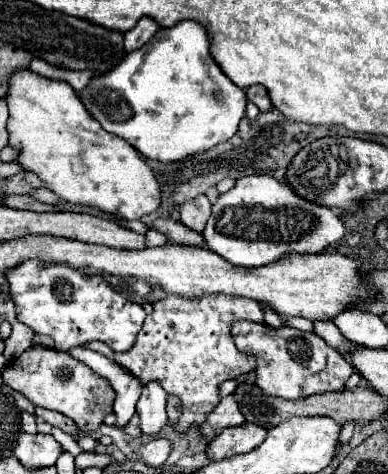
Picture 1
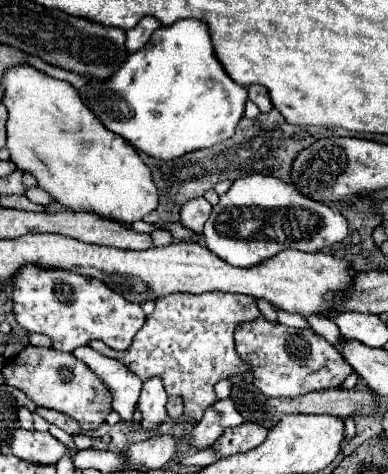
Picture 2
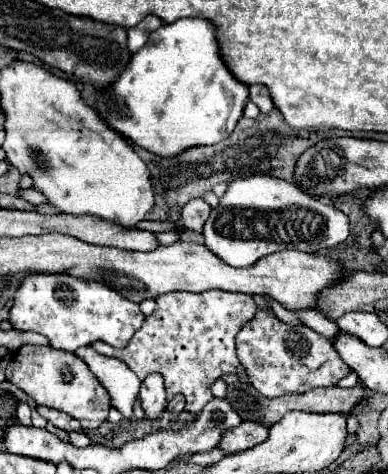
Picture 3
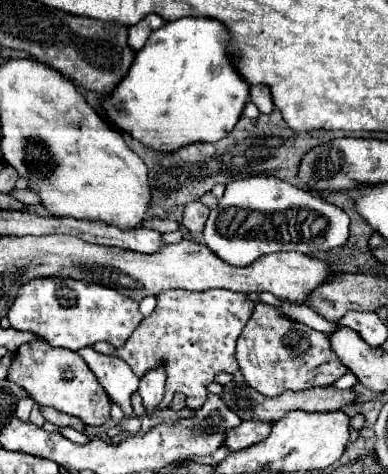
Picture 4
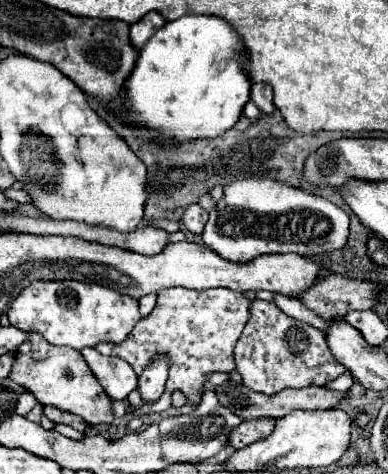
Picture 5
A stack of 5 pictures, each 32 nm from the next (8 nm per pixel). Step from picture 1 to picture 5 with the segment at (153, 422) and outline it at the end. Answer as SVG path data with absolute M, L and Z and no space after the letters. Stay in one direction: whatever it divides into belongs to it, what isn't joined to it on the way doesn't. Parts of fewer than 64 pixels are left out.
M166 354L154 356L150 364L142 370L138 378L138 390L146 402L154 402L164 392L164 384L168 380L168 366L170 358Z

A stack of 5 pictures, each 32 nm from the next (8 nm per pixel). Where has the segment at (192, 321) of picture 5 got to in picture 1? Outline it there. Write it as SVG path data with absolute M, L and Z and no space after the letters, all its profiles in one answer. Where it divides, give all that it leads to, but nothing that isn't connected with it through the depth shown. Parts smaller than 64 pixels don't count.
M168 296L168 300L160 300L154 304L154 312L146 316L144 326L136 336L136 344L128 352L114 352L102 342L86 344L86 348L92 348L102 356L118 362L120 366L130 370L142 384L158 380L168 394L180 396L184 412L178 420L178 426L186 430L188 426L202 424L210 408L220 402L218 384L222 380L232 380L254 370L252 356L240 354L234 346L230 330L236 320L264 322L264 314L256 300L242 296Z

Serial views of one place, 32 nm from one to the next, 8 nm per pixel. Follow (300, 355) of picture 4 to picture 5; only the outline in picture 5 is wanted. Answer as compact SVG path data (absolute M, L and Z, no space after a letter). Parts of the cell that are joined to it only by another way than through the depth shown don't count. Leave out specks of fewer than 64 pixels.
M252 300L250 306L250 320L246 322L240 340L236 342L234 348L234 362L236 362L236 372L242 376L242 382L246 388L262 394L276 394L284 388L304 388L304 386L322 386L340 374L344 374L344 366L332 356L326 344L326 334L302 320L286 316L274 302L266 300Z

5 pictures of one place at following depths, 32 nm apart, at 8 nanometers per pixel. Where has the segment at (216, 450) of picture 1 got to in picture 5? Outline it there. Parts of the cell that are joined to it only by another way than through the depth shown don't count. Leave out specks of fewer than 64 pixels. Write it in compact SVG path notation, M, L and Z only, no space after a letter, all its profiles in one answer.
M260 418L260 420L242 422L238 428L232 430L230 446L240 450L240 448L244 448L244 446L248 446L248 444L252 444L256 440L262 440L268 434L272 434L274 424L276 424L276 420L272 420L272 418Z

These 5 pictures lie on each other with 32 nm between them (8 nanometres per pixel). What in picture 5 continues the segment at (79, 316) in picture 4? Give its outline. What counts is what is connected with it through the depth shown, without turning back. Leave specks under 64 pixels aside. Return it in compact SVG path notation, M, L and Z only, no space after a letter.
M54 280L34 282L24 288L24 292L12 302L8 318L10 324L20 330L34 330L44 334L50 344L82 350L94 348L100 342L122 342L142 316L138 312L138 302L132 296L98 284Z

